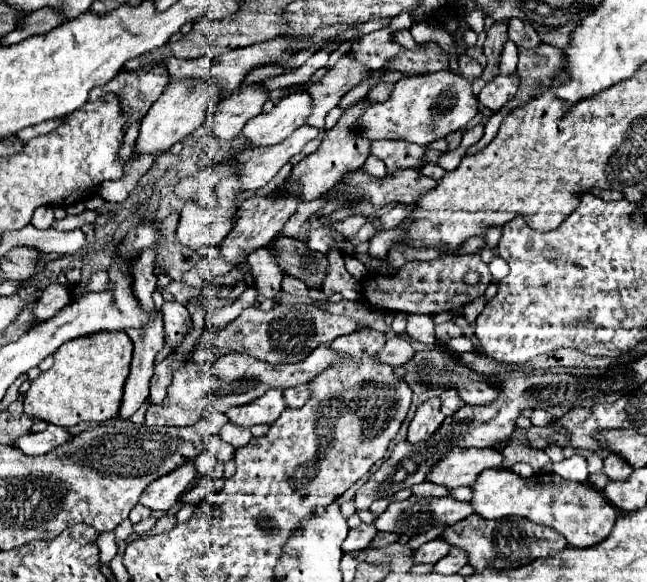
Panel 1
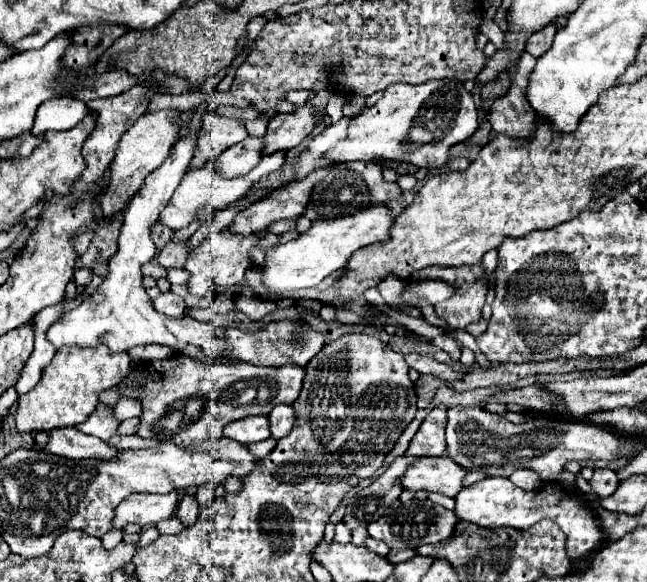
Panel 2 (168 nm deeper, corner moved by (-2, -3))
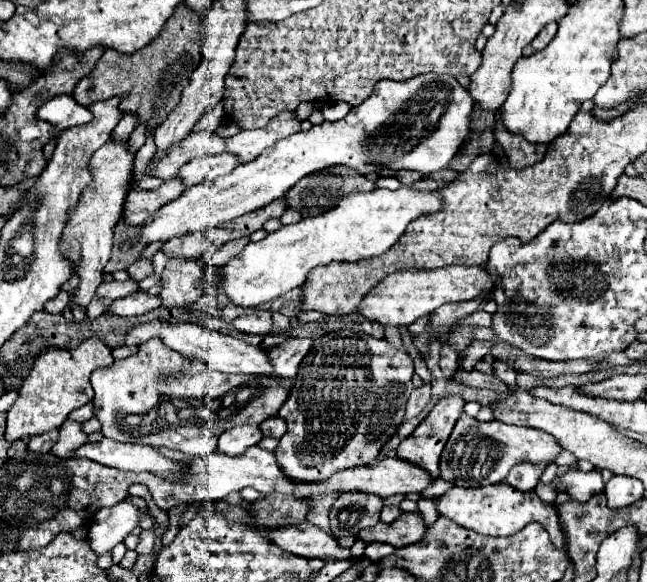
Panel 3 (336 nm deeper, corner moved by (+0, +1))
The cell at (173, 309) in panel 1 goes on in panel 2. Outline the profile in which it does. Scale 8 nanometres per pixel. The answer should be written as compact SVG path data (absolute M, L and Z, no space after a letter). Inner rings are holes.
M170 291L170 293L160 295L160 297L154 301L154 307L156 307L156 311L160 311L160 313L172 315L172 317L184 317L186 303L182 301L182 297L178 297L178 295L174 295L174 293Z

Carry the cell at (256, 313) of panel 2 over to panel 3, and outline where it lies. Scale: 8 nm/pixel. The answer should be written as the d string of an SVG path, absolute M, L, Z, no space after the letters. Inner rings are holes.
M256 311L248 317L238 317L232 321L232 327L240 333L252 335L268 335L272 329L272 315L268 311Z

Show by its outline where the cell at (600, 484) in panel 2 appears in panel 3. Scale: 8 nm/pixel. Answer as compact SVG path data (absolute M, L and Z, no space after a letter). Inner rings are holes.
M568 469L560 477L560 481L562 481L564 493L570 497L570 501L578 501L578 503L586 503L590 497L598 495L604 489L602 475L596 469L590 473L584 473L578 469Z

